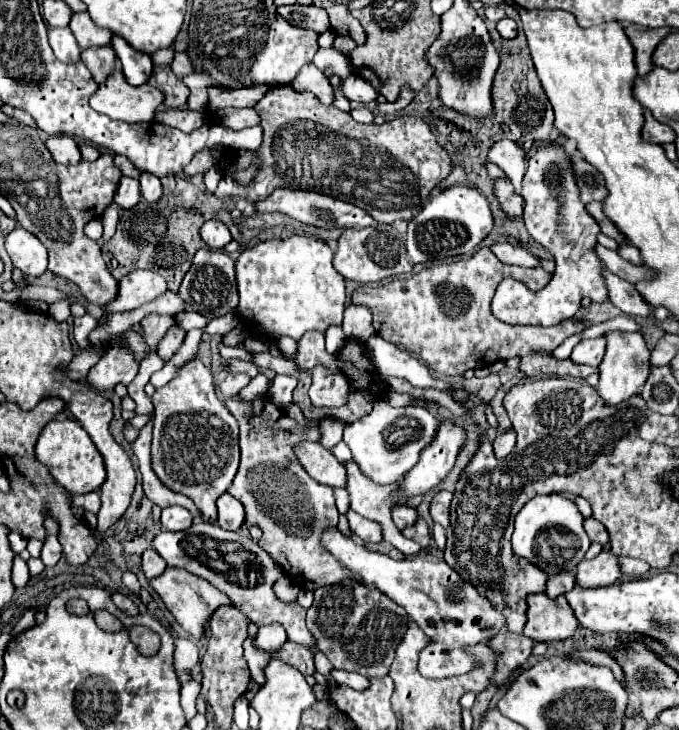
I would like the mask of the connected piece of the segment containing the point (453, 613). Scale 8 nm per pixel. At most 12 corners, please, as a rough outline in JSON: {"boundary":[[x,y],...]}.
{"boundary":[[326,529],[322,545],[428,637],[418,671],[478,669],[464,649],[506,617],[444,559],[400,561]]}

